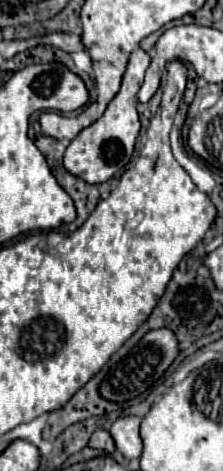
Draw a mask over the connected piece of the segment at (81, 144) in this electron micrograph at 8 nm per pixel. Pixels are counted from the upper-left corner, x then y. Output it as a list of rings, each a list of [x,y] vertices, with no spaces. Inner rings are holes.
[[[137,48],[131,54],[127,70],[123,74],[121,90],[117,92],[117,96],[109,102],[103,116],[91,126],[87,126],[83,132],[79,132],[79,136],[75,136],[75,140],[71,140],[71,144],[67,146],[63,154],[63,166],[69,174],[89,184],[103,184],[129,164],[133,148],[135,148],[135,140],[141,128],[139,114],[137,114],[137,92],[143,84],[143,76],[145,76],[145,70],[149,68],[149,62],[151,62],[149,54],[141,48]]]

